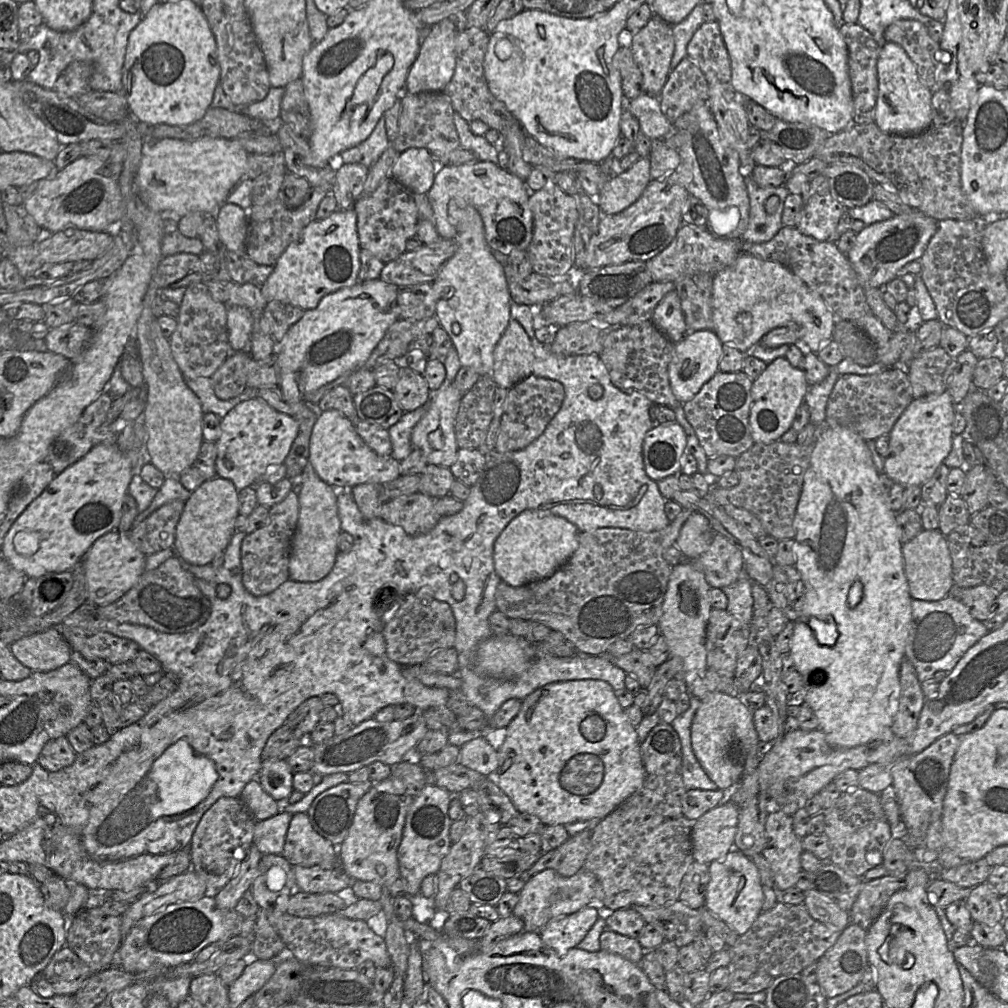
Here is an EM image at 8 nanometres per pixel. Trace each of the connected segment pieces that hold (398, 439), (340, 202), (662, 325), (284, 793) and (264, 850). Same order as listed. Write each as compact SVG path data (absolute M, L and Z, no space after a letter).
M426 405L414 411L404 412L400 420L388 429L392 444L391 456L397 461L402 461L413 451L412 431L425 412Z
M358 163L342 165L335 172L334 185L330 191L336 200L337 208L349 209L362 196L369 168Z
M676 290L668 292L655 308L651 323L673 344L687 335L685 317Z
M264 759L258 773L261 786L276 801L288 799L294 790L292 785L293 771L286 759Z
M283 811L265 820L256 821L253 844L263 855L282 854L291 819L292 814Z

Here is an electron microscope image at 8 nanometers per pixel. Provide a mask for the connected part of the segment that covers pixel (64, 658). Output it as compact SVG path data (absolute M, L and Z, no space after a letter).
M54 627L28 634L9 646L15 658L34 671L50 671L70 661L71 647Z

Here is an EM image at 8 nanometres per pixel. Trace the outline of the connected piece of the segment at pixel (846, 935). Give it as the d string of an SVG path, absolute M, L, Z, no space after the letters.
M850 923L835 944L817 961L817 984L826 998L845 993L860 983L867 968L867 930Z

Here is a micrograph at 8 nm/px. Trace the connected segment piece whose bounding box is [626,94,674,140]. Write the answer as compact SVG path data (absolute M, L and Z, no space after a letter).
M643 94L627 101L626 107L638 120L640 131L649 139L665 139L673 132L673 124L661 111L659 97Z

